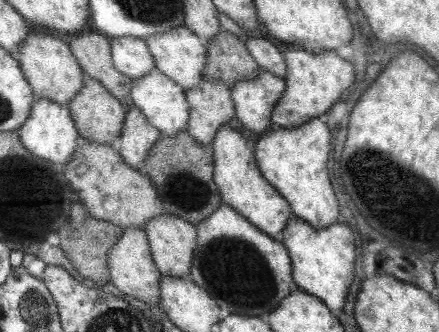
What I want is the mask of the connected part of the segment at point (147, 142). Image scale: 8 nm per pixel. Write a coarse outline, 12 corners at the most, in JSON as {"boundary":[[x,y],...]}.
{"boundary":[[128,103],[122,132],[109,145],[140,170],[159,140],[138,107]]}

